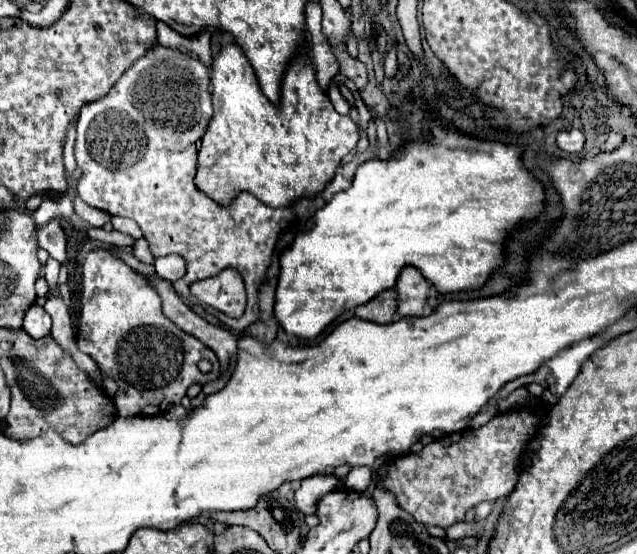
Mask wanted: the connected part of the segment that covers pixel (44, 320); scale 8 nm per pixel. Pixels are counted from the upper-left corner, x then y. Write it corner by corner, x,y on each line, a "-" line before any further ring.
37,302
25,312
23,318
23,330
33,336
33,338
43,338
49,334
51,330
51,316
43,310
43,306
39,306

